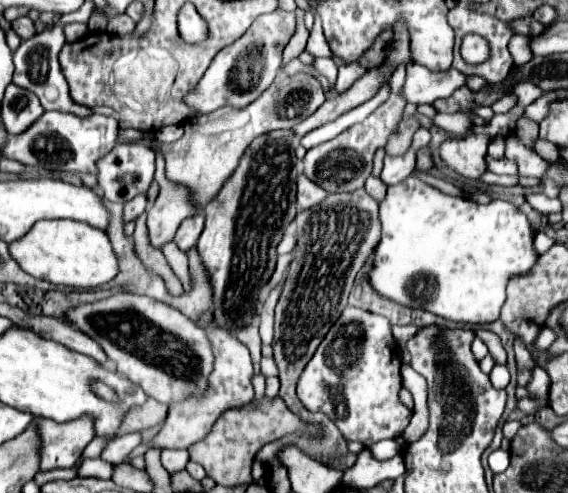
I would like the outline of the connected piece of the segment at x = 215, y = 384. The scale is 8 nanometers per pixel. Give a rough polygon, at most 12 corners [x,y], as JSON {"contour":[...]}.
{"contour":[[210,329],[210,385],[168,407],[164,427],[134,449],[188,449],[228,409],[254,397],[248,349]]}

